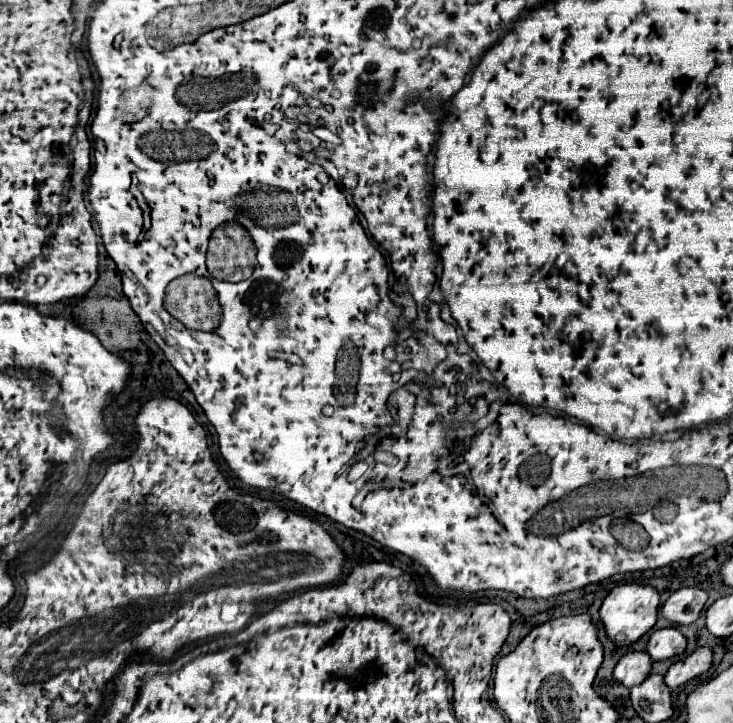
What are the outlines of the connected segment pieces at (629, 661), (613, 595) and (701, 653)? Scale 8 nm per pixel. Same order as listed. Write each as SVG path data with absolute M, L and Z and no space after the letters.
M627 652L615 666L613 678L623 686L631 688L641 684L651 672L651 658L647 652Z
M621 584L613 588L603 600L599 608L599 620L611 642L615 642L617 646L629 646L655 624L657 608L659 608L659 592L655 588L643 584Z
M699 646L695 652L683 656L679 662L675 662L675 664L669 666L669 670L665 674L665 684L669 688L681 686L681 684L689 682L695 676L705 674L709 670L711 662L713 662L711 648L709 646Z

